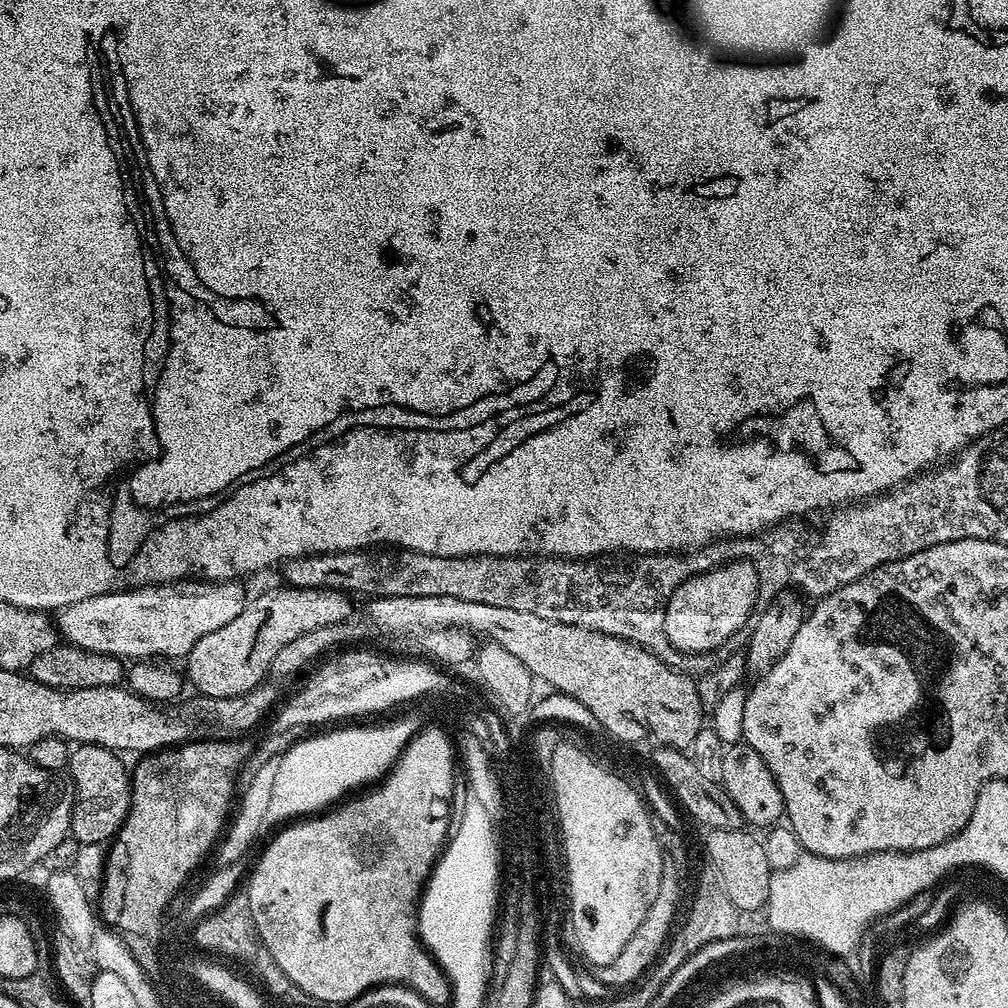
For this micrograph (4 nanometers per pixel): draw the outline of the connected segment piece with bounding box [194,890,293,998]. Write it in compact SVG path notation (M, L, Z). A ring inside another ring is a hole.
M235 891L215 912L209 913L195 923L194 944L201 953L233 956L236 960L249 960L256 967L258 975L264 979L263 987L273 992L273 997L291 997L293 982L282 974L276 960L264 945L261 929L258 927L258 913L252 909L252 898L247 891Z

